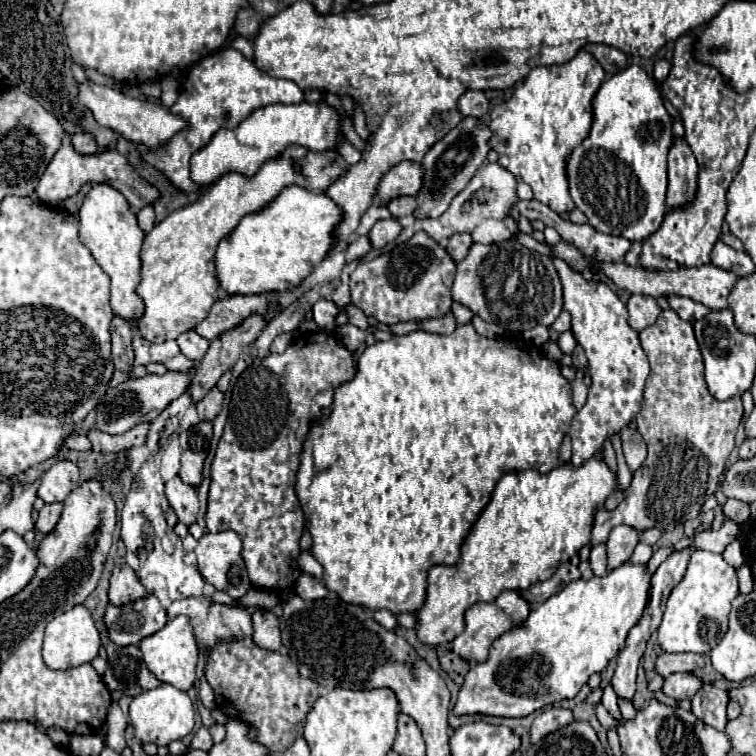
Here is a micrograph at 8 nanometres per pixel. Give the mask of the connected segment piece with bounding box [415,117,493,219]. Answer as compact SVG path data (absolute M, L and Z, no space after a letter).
M463 117L461 123L457 127L453 127L453 131L449 131L449 135L445 135L445 139L437 141L427 151L427 155L423 159L425 181L423 181L419 195L415 197L419 203L415 217L421 217L421 219L439 217L449 207L453 197L469 183L469 179L475 175L475 171L485 163L491 137L493 137L493 131L489 129L489 125L483 119Z

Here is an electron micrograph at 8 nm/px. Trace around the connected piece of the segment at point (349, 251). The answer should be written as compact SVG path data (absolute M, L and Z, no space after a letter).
M359 237L355 243L349 243L349 247L345 249L345 261L355 261L365 257L371 251L371 243L367 237Z

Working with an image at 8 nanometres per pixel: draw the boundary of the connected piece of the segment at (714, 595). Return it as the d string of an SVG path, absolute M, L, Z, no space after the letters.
M703 549L693 551L683 579L673 587L667 599L663 621L659 625L659 645L663 651L709 653L727 631L727 615L737 593L737 573L719 553Z

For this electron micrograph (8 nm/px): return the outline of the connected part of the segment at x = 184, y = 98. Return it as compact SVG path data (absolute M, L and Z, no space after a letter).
M231 47L215 51L191 67L191 73L183 79L179 87L177 101L169 107L173 115L181 115L191 127L187 127L185 131L177 131L177 135L173 135L173 139L169 139L165 147L159 147L153 153L142 154L141 159L155 165L181 191L195 195L205 193L207 187L199 187L197 183L191 181L189 175L189 159L195 151L203 149L219 129L237 127L259 107L273 103L291 105L301 101L305 101L305 93L301 87L297 87L297 83L289 79L275 79L259 71L253 65L253 61L245 59L239 51Z

